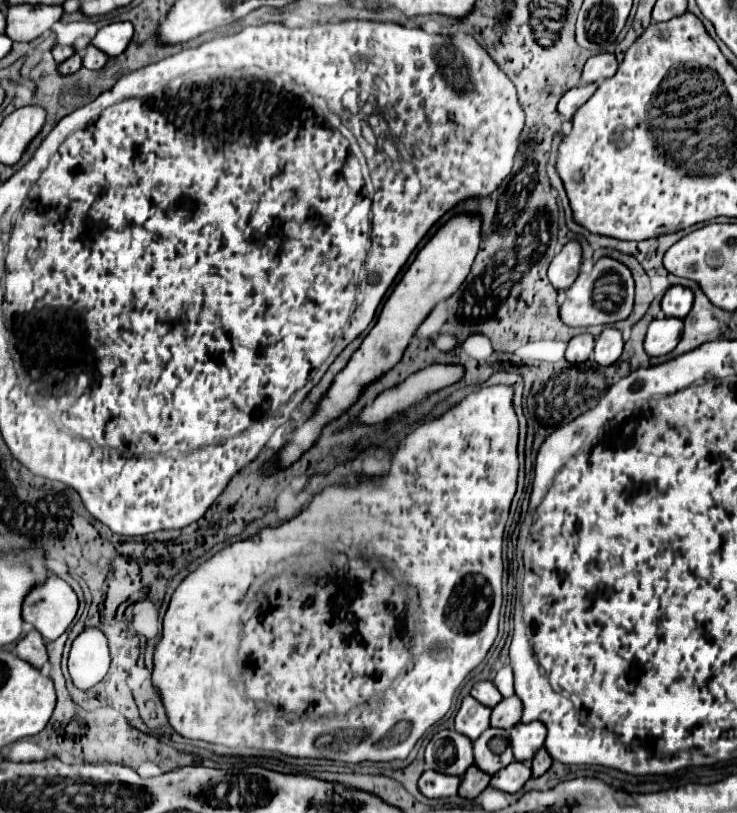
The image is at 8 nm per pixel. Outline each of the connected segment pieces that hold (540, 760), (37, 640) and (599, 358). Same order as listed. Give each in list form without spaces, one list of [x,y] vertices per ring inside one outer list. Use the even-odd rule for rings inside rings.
[[[542,747],[542,749],[536,753],[536,757],[532,759],[532,777],[544,775],[544,773],[550,769],[550,763],[552,763],[552,759],[550,759],[548,751]]]
[[[30,631],[28,635],[24,635],[18,645],[16,645],[16,655],[24,661],[28,661],[30,665],[34,665],[36,669],[40,669],[46,661],[48,661],[48,655],[46,655],[46,645],[44,645],[44,639],[42,635],[38,635],[36,631]]]
[[[606,327],[604,333],[600,335],[600,339],[596,341],[594,361],[598,365],[602,365],[602,367],[608,367],[608,365],[612,365],[612,363],[618,361],[618,357],[622,355],[622,347],[624,347],[622,333],[618,329]]]

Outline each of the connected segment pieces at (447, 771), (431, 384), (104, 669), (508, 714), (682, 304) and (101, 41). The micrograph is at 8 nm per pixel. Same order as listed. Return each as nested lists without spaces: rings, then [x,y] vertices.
[[[454,729],[436,733],[426,745],[426,767],[442,775],[462,777],[472,763],[472,741]]]
[[[430,365],[410,375],[404,383],[396,385],[394,389],[380,393],[376,401],[362,411],[360,423],[366,423],[366,425],[382,423],[394,417],[396,413],[412,407],[414,403],[422,401],[432,391],[438,391],[446,385],[456,383],[462,375],[464,375],[462,365]]]
[[[86,627],[72,643],[68,671],[78,689],[94,687],[110,669],[108,639],[98,627]]]
[[[514,695],[514,697],[502,699],[502,703],[498,703],[492,709],[490,727],[496,727],[496,729],[512,729],[516,723],[520,723],[520,717],[522,717],[522,703]]]
[[[670,287],[662,299],[662,311],[666,317],[674,317],[674,319],[684,319],[690,309],[692,309],[692,291],[686,287]]]
[[[124,21],[124,23],[110,23],[110,25],[104,25],[98,29],[96,37],[92,39],[92,45],[98,47],[100,51],[104,51],[108,57],[116,57],[120,55],[130,39],[132,39],[132,23]]]

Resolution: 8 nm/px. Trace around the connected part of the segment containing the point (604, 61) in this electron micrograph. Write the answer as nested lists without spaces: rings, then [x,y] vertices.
[[[598,53],[586,61],[582,71],[582,83],[596,83],[606,77],[612,77],[616,69],[618,69],[618,63],[612,53]]]

